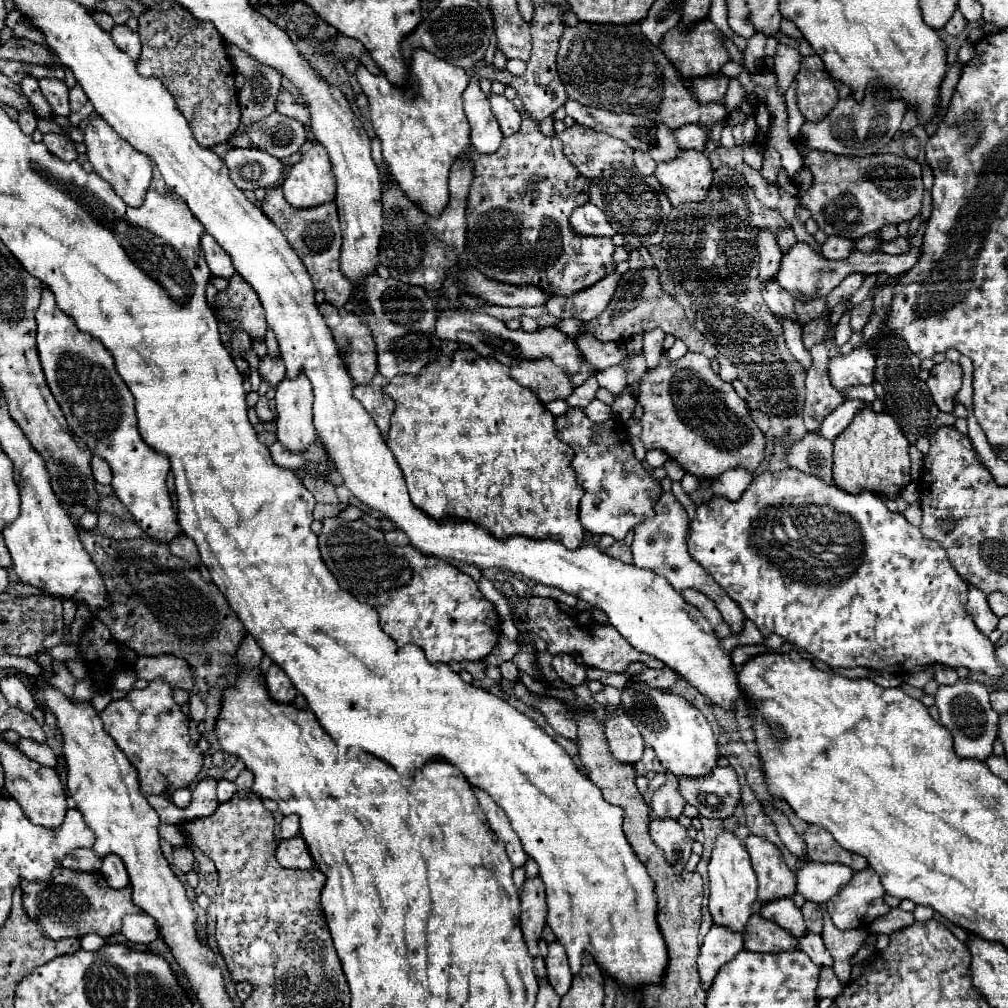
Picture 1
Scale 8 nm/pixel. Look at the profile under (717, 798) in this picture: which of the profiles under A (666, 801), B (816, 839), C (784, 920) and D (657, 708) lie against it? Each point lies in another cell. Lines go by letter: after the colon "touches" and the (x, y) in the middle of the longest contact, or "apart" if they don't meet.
A: touches (679, 791)
B: apart
C: apart
D: touches (696, 776)

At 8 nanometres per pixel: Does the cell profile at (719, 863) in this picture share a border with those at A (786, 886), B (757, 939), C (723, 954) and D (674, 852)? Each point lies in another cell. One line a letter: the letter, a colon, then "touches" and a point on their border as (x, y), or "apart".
A: touches (754, 873)
B: touches (747, 921)
C: touches (727, 927)
D: apart

